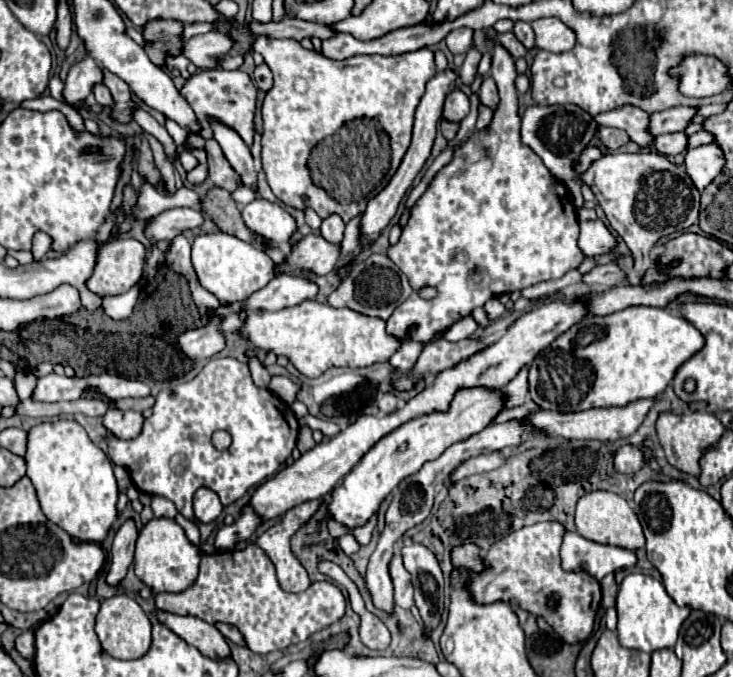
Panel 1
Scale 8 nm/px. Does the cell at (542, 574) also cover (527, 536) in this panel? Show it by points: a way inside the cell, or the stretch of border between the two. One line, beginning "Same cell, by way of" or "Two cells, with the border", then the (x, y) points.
Same cell, by way of (530, 555)

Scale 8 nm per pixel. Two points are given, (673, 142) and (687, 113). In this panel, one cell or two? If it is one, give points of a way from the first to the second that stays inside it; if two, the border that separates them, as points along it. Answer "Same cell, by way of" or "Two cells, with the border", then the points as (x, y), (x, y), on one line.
Two cells, with the border (653, 137), (656, 137), (656, 135), (667, 135), (668, 133), (684, 132)

